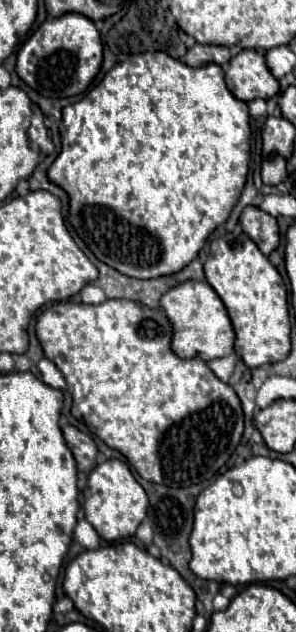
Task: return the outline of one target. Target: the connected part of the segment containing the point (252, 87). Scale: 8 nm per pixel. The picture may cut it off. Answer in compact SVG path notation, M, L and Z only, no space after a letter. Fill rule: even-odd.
M241 50L235 58L231 58L225 82L231 94L243 102L257 98L269 100L279 92L279 82L269 72L265 56L257 50Z

